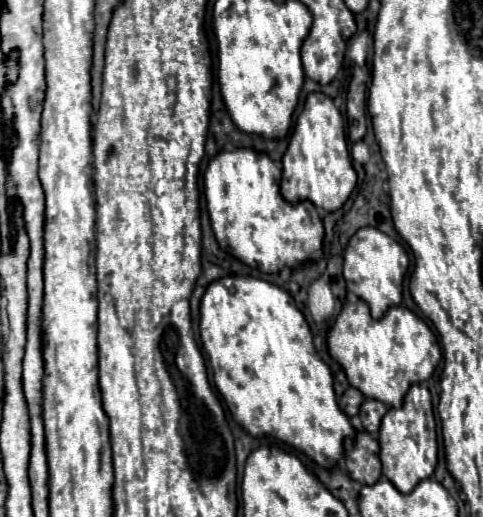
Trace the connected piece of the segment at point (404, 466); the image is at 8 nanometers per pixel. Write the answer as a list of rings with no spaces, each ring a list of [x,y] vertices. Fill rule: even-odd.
[[[414,384],[402,408],[390,408],[390,412],[382,418],[380,426],[380,460],[382,474],[402,492],[408,494],[414,486],[434,474],[438,464],[438,436],[436,436],[436,420],[431,395],[424,386]]]

